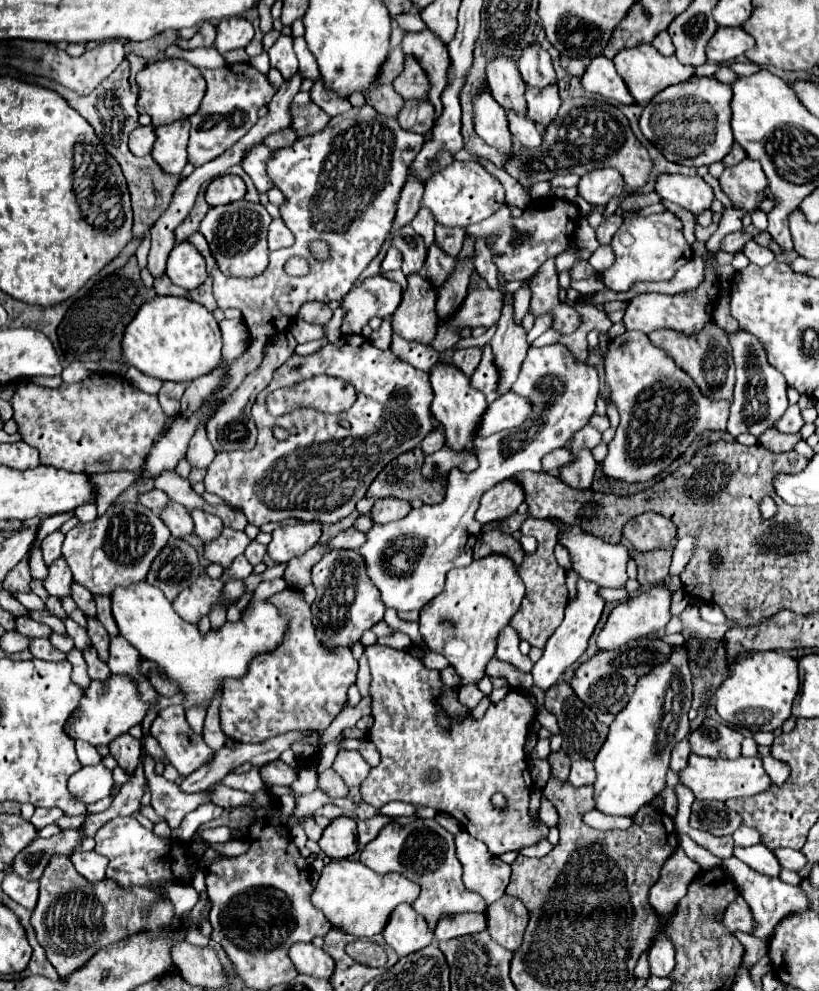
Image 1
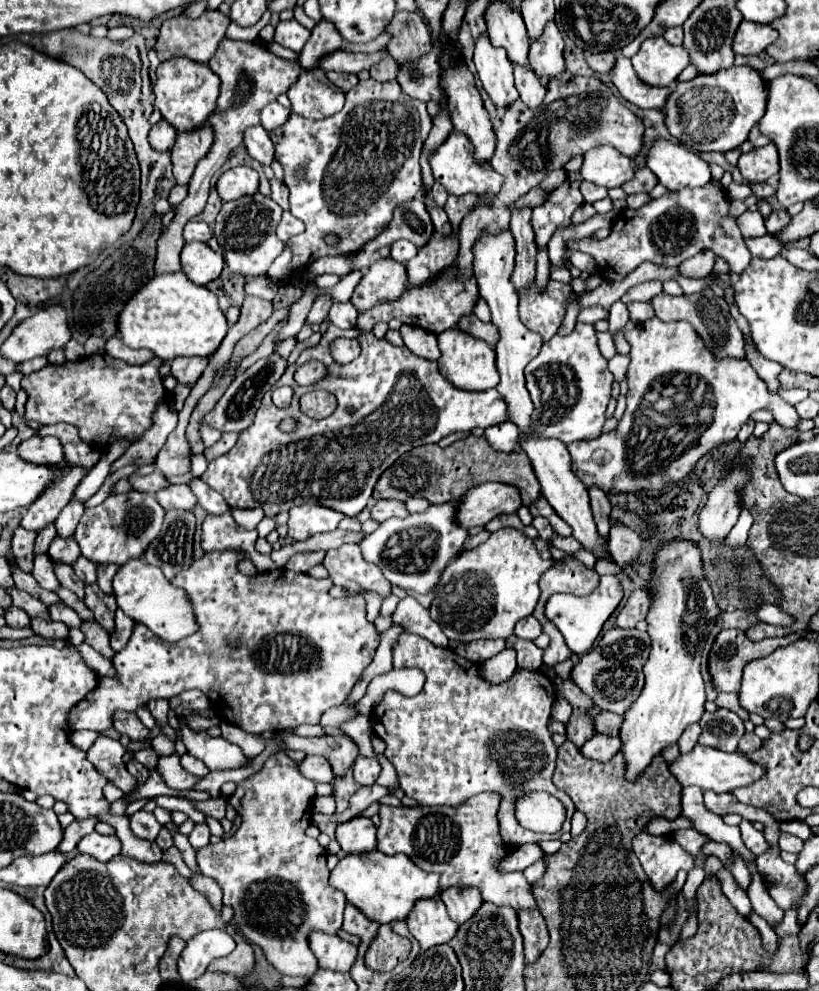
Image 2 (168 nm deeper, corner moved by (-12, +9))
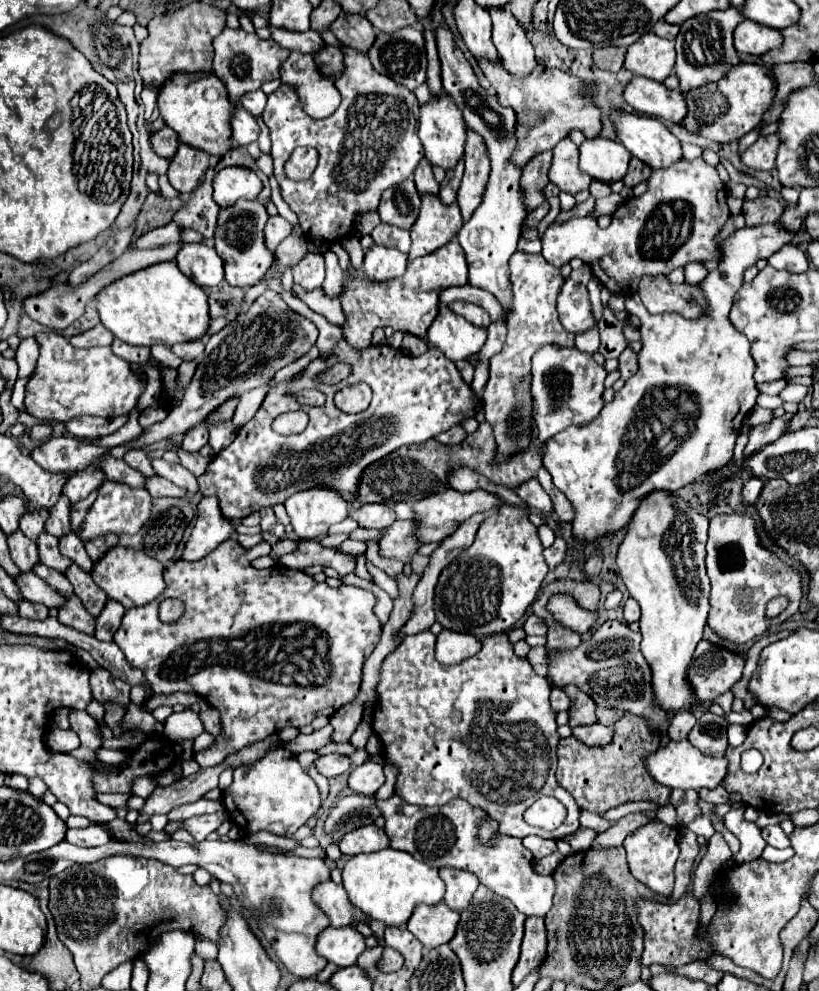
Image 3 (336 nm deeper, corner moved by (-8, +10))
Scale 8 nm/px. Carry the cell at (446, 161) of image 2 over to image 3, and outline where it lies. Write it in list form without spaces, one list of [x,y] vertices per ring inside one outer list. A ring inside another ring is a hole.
[[[447,94],[431,98],[425,106],[421,106],[419,140],[425,148],[425,158],[429,160],[431,166],[439,166],[443,170],[453,170],[457,166],[465,146],[465,120],[455,102]]]

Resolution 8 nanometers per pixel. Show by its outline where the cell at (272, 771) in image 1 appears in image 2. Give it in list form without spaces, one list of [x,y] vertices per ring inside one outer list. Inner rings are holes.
[[[307,755],[303,761],[301,761],[301,773],[311,779],[311,781],[319,781],[319,783],[331,783],[335,779],[333,775],[333,769],[329,765],[329,761],[325,757],[319,757],[319,755]]]

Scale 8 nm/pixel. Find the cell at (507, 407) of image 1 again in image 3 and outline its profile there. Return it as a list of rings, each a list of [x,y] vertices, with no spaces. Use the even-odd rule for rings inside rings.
[[[341,336],[327,358],[317,358],[313,362],[301,370],[299,380],[291,378],[269,390],[257,414],[239,428],[237,438],[229,448],[221,450],[197,478],[201,492],[217,496],[223,516],[233,522],[249,516],[255,508],[261,510],[283,504],[295,492],[309,488],[329,488],[341,494],[343,500],[353,502],[359,492],[361,472],[367,466],[401,446],[431,440],[439,432],[451,430],[483,410],[483,402],[475,396],[471,384],[461,378],[455,364],[451,364],[451,360],[447,360],[435,346],[421,356],[411,356],[389,344],[353,348]],[[335,362],[351,366],[347,384],[365,382],[371,386],[371,406],[361,414],[345,414],[333,404],[335,392],[345,386],[345,380],[337,386],[315,382],[315,376]],[[305,388],[317,388],[327,396],[327,402],[323,406],[299,406],[297,400],[287,396],[287,392]],[[297,408],[309,414],[309,424],[301,434],[279,436],[271,430],[275,416]]]

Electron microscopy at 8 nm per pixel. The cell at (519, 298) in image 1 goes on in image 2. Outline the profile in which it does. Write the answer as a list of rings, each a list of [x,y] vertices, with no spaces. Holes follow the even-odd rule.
[[[573,177],[573,183],[567,179],[563,185],[551,191],[549,201],[533,209],[533,229],[537,247],[545,247],[555,229],[571,225],[573,211],[583,203],[583,195],[579,191],[579,179]]]

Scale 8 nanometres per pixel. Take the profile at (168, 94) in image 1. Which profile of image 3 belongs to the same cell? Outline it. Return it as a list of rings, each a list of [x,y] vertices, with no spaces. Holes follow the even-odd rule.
[[[175,72],[163,82],[159,96],[157,96],[157,106],[161,112],[161,118],[169,128],[173,128],[183,144],[189,144],[193,148],[205,150],[209,154],[223,156],[231,148],[231,110],[233,104],[227,98],[227,90],[223,88],[223,82],[211,74],[211,72]],[[215,90],[219,96],[207,98],[205,92]]]

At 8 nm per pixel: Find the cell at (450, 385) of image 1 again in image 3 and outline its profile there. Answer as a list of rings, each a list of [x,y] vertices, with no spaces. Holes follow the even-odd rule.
[[[447,306],[439,308],[435,324],[431,324],[427,332],[429,344],[439,348],[453,362],[469,360],[483,348],[485,338],[487,338],[485,328],[475,328],[461,316],[453,316],[453,312]]]

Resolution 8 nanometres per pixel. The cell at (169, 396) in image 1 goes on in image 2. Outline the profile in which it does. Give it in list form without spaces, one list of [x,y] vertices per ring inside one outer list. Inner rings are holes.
[[[175,357],[175,361],[171,361],[173,377],[179,383],[193,385],[201,377],[201,373],[205,371],[207,363],[209,363],[207,357]]]

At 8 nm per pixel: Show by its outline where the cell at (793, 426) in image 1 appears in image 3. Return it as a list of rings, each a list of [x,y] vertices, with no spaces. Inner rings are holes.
[[[775,380],[775,382],[767,382],[767,384],[759,384],[759,390],[769,396],[779,396],[787,384],[789,384],[787,380]]]

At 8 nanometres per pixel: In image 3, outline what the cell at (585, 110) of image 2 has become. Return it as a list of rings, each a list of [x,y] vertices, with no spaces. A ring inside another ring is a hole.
[[[479,60],[479,66],[487,80],[491,82],[497,100],[501,106],[509,106],[517,114],[517,124],[515,124],[515,136],[517,136],[517,146],[509,158],[509,162],[517,168],[525,168],[529,160],[541,152],[553,150],[559,140],[567,138],[571,130],[583,132],[587,140],[595,140],[601,136],[603,122],[601,122],[601,108],[595,106],[591,94],[587,94],[589,84],[583,84],[577,76],[571,76],[559,68],[547,68],[547,66],[537,66],[527,80],[515,80],[503,64],[491,64],[487,60]]]

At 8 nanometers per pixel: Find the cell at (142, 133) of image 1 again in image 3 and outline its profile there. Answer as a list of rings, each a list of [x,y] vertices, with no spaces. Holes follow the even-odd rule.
[[[163,126],[161,130],[155,130],[153,136],[151,136],[151,146],[153,146],[153,152],[161,158],[167,158],[171,160],[177,152],[177,146],[179,146],[179,138],[177,134],[169,128],[169,126]]]

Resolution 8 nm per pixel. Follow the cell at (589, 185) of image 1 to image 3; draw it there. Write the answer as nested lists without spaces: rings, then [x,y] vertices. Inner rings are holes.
[[[585,140],[579,148],[579,168],[599,182],[617,182],[625,176],[631,154],[613,140]]]

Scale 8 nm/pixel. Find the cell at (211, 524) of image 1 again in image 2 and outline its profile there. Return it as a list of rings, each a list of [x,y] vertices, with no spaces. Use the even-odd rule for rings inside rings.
[[[195,477],[195,479],[189,483],[189,487],[191,487],[193,495],[197,497],[199,505],[201,505],[207,513],[219,515],[219,513],[225,513],[225,511],[229,509],[227,503],[223,501],[223,495],[217,493],[217,491],[213,491],[213,489],[211,489],[207,483],[203,483],[201,479]]]

